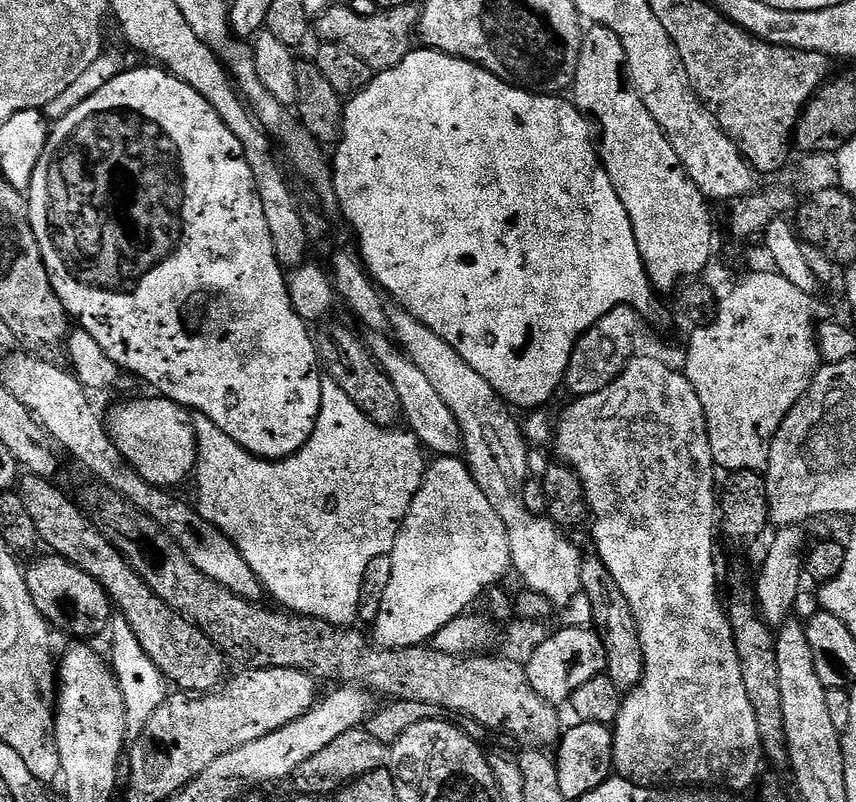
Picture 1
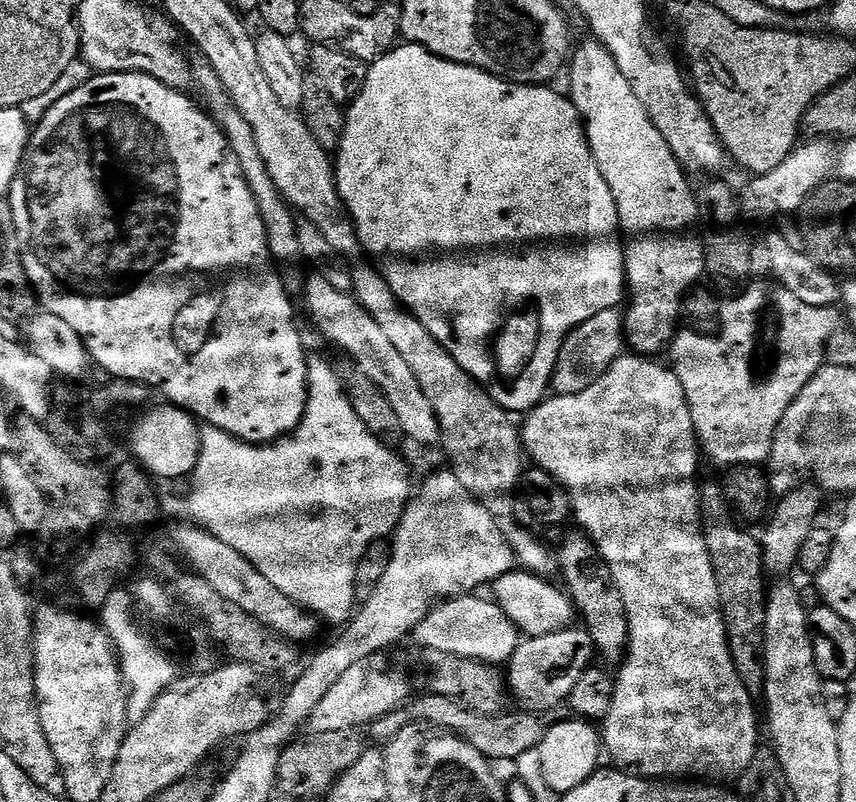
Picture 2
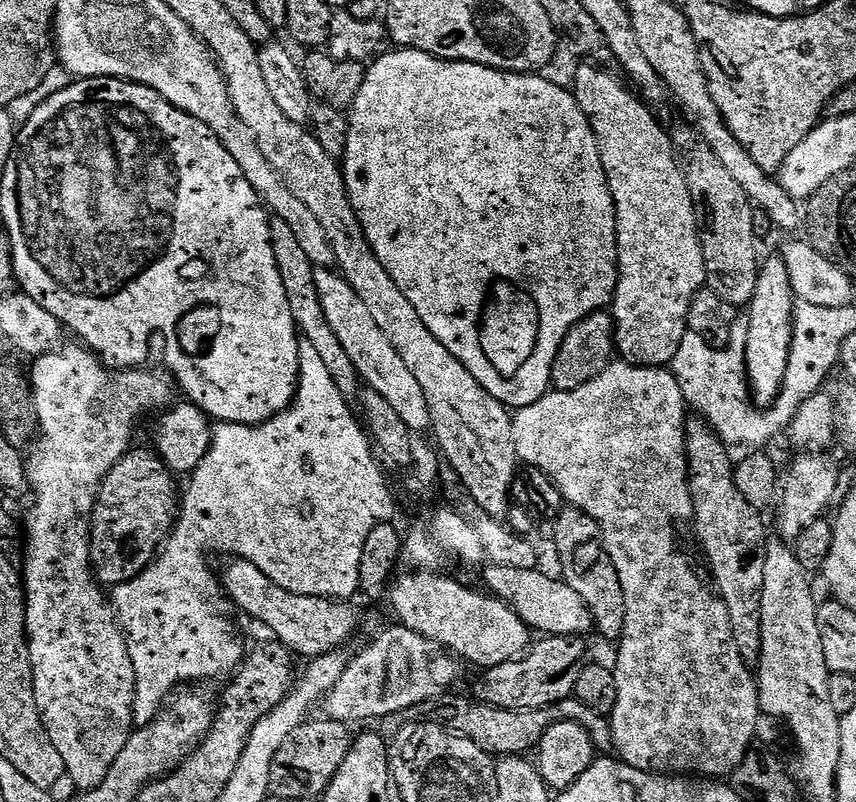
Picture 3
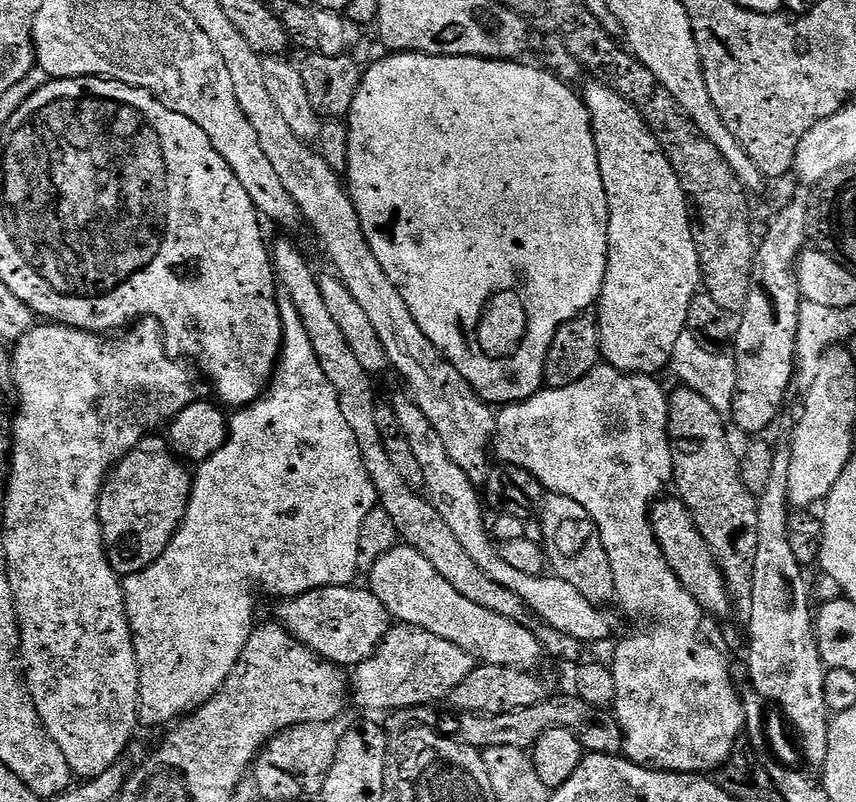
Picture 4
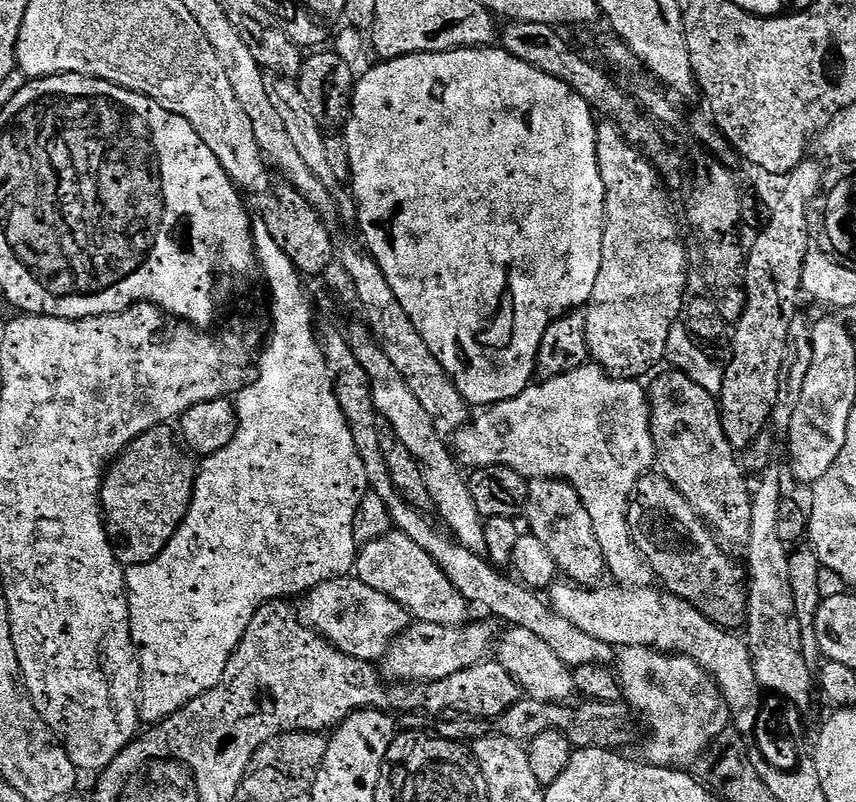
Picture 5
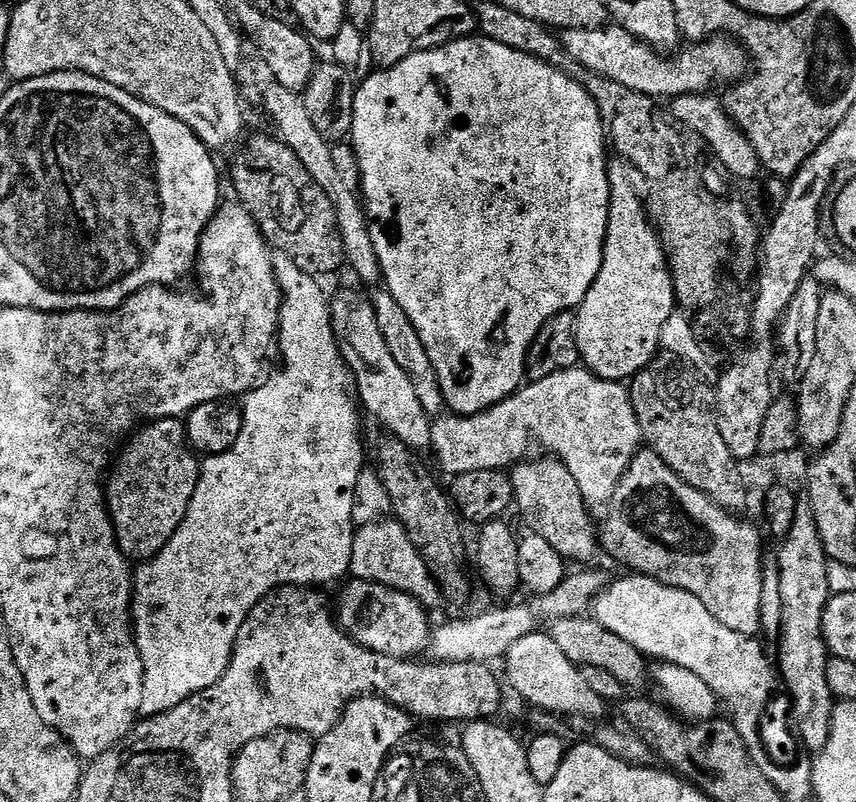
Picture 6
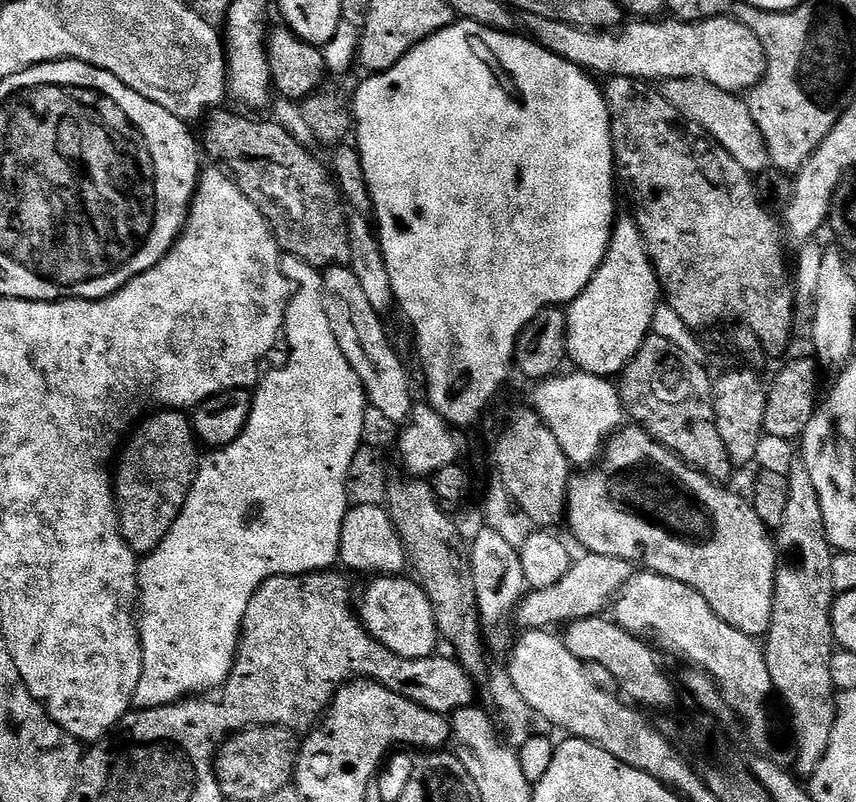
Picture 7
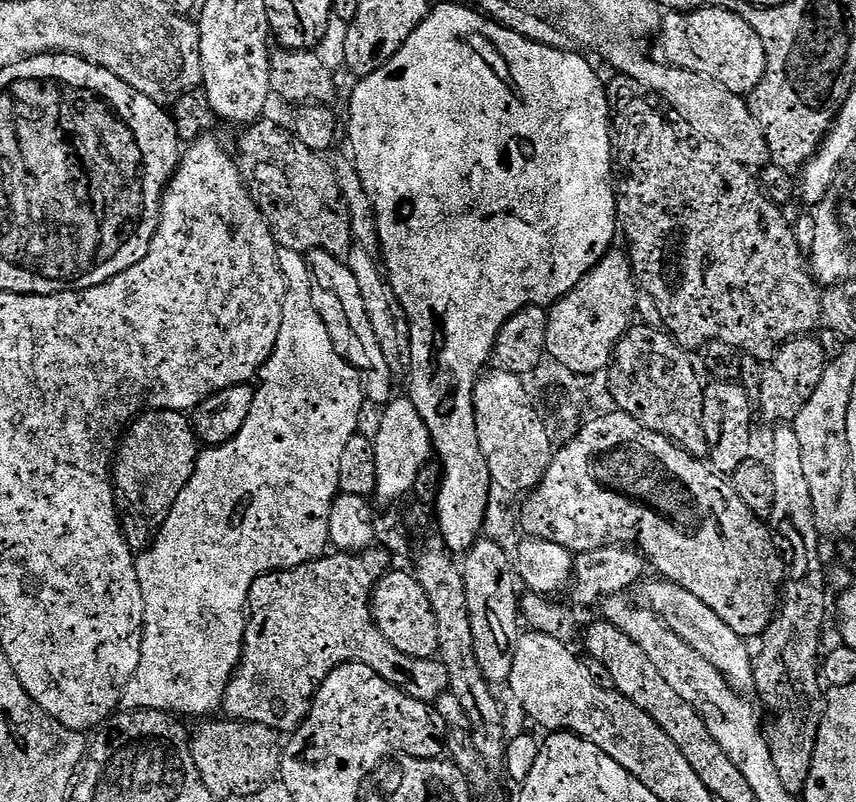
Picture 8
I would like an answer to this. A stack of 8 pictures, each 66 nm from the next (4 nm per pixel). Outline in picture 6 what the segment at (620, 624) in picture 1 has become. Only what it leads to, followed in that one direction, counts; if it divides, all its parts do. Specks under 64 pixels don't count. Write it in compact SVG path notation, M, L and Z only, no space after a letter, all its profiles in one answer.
M555 458L544 459L548 460L529 459L511 469L515 511L520 511L521 518L528 523L527 531L546 538L565 562L577 560L580 563L577 565L587 565L595 558L596 548L598 552L598 534L594 528L592 530L589 505L585 504L578 482L574 482L574 474L570 474L567 466Z

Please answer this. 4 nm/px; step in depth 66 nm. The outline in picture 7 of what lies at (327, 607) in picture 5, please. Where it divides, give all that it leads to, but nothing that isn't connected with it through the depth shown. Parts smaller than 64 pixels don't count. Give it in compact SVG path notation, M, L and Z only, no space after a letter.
M380 576L364 592L364 601L359 601L358 615L364 629L379 644L389 648L402 658L421 661L437 651L438 633L435 610L431 598L415 579L404 580L397 576Z

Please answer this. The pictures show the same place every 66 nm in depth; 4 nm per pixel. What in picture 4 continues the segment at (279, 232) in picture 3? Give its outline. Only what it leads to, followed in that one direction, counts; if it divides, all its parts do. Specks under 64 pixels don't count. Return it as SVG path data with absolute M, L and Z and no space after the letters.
M288 240L273 243L270 251L279 285L294 302L294 310L298 310L298 316L306 326L310 346L314 346L314 354L318 358L318 366L322 366L322 374L326 374L326 378L334 386L338 407L341 408L350 431L358 441L358 450L362 450L362 462L366 466L366 474L370 474L374 482L379 507L384 508L386 514L390 514L390 522L394 522L397 537L407 547L418 550L462 598L467 598L475 605L482 606L483 609L490 610L502 618L510 618L522 627L530 629L538 638L541 649L545 653L549 652L554 659L579 661L581 641L570 638L570 634L564 634L562 630L554 630L554 626L539 620L522 602L522 598L518 598L518 594L506 590L506 586L498 586L498 582L494 582L475 564L462 544L458 542L458 538L450 534L450 526L446 526L442 514L438 514L438 510L434 510L430 501L413 485L407 484L402 474L398 474L398 469L390 463L390 458L386 454L386 446L382 446L382 434L378 434L376 417L378 397L376 397L376 384L372 381L375 380L373 373L368 372L366 366L362 366L362 362L358 362L354 350L350 350L350 342L346 342L346 338L342 335L342 329L334 323L334 318L330 318L330 309L326 307L326 301L322 298L318 272L308 265L307 258Z

